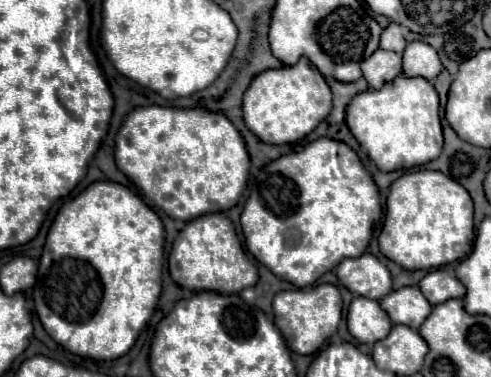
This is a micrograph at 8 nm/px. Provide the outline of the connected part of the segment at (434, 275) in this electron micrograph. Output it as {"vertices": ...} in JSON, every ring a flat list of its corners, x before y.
{"vertices":[[444,269,430,271,418,283,418,287,422,289,422,293,430,301,430,305,438,305,442,301,466,295,466,287,458,281,458,277,452,275,452,273,448,273,448,271,444,271]]}

